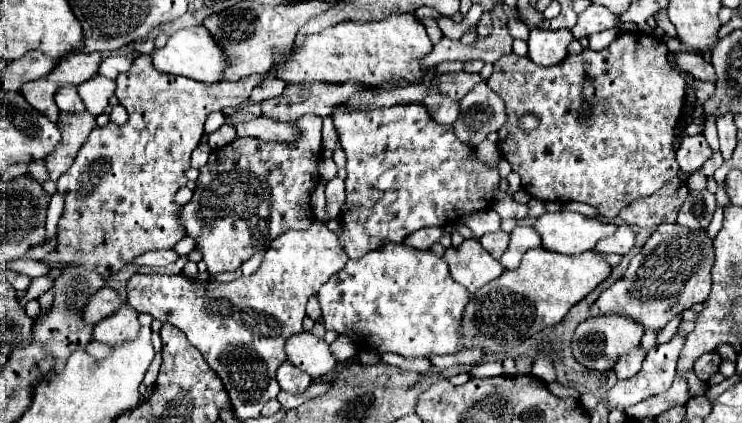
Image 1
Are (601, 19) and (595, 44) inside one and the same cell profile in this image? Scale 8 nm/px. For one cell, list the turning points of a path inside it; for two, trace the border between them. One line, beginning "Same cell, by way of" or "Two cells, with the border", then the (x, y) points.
Two cells, with the border (588, 37), (590, 35), (611, 28), (621, 29)

